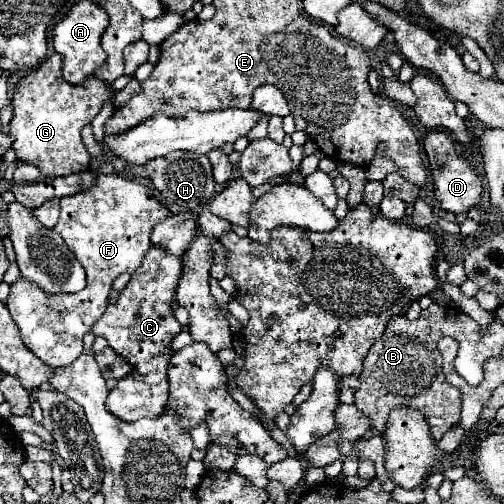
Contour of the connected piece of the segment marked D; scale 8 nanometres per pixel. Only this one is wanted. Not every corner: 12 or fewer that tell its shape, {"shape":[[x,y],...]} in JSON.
{"shape":[[447,132],[427,134],[435,198],[453,214],[477,206],[481,178]]}

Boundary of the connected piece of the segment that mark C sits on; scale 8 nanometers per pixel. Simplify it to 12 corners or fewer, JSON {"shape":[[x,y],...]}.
{"shape":[[151,246],[91,330],[133,367],[123,422],[167,406],[181,260]]}

